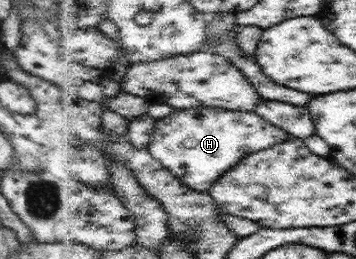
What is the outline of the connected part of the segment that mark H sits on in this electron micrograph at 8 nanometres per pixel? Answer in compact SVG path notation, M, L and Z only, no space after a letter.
M202 107L176 110L172 116L160 119L149 150L186 185L208 193L245 158L286 143L290 136L288 131L268 122L257 112Z

